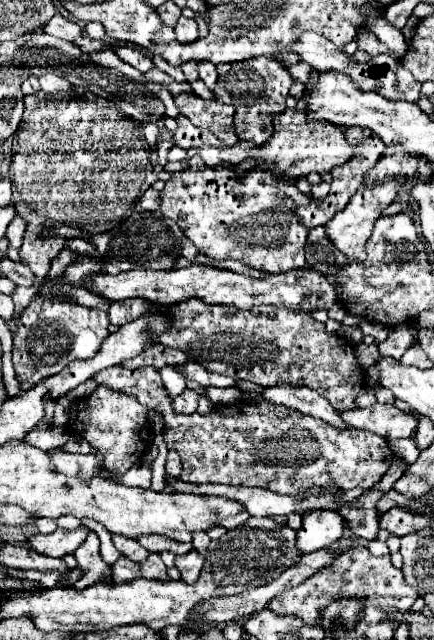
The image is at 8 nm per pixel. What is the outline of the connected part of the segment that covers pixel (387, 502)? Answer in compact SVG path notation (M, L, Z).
M390 490L390 492L384 494L384 498L380 498L380 502L376 504L376 508L378 508L380 514L384 514L384 512L388 512L390 508L394 508L398 504L404 504L408 508L412 502L416 502L416 500L414 498L406 498L400 492L396 492L396 490Z

